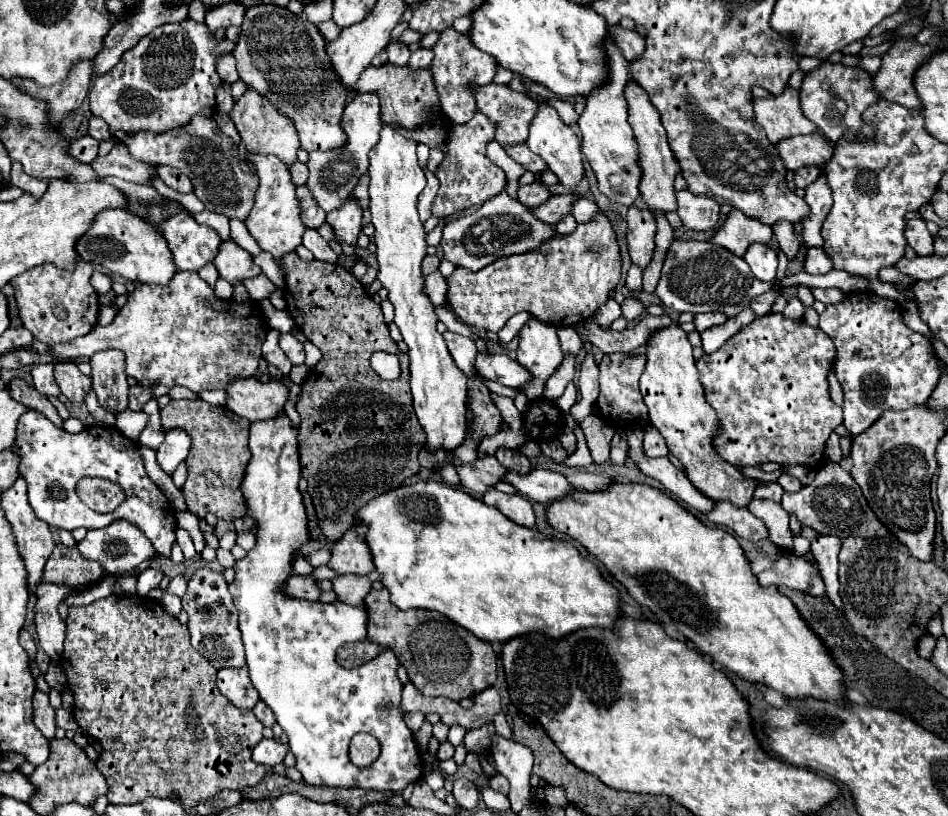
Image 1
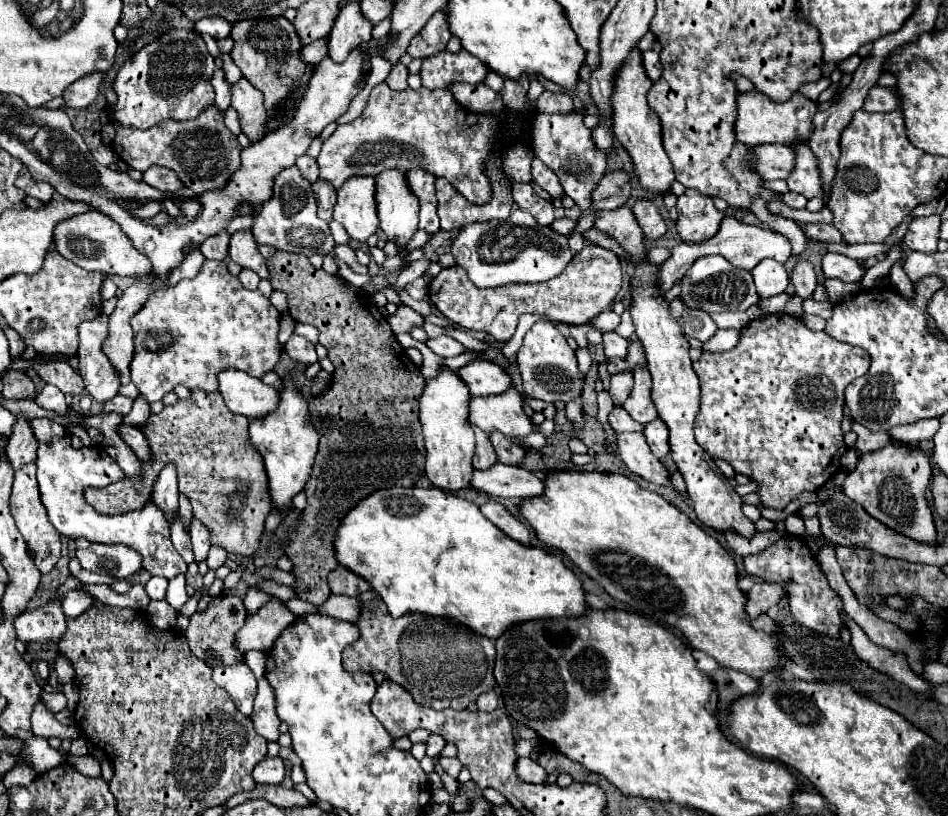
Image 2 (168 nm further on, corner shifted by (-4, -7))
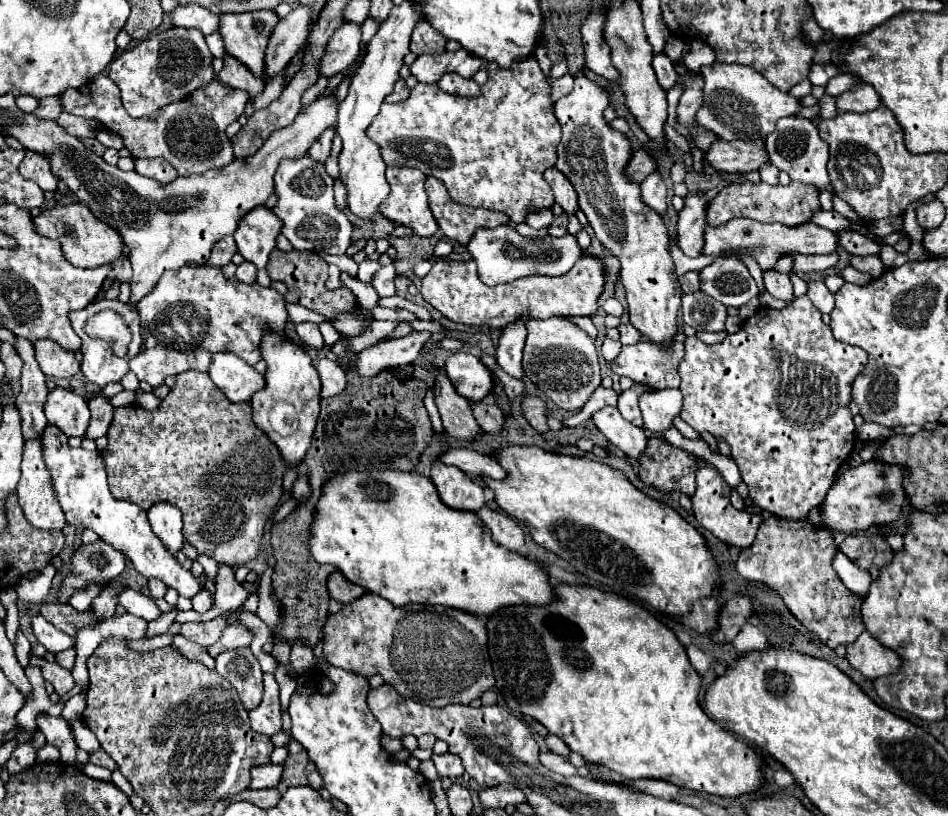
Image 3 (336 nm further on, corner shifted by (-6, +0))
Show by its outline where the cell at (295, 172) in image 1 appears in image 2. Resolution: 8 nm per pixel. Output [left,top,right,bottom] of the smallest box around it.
[295,154,319,182]

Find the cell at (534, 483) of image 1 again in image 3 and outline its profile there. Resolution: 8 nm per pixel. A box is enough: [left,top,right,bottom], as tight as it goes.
[439,449,505,479]

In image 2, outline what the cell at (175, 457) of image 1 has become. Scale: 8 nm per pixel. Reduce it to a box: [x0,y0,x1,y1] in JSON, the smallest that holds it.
[151,462,179,520]

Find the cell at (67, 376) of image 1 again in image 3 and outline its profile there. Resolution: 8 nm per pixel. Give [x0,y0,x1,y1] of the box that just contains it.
[33,339,79,379]

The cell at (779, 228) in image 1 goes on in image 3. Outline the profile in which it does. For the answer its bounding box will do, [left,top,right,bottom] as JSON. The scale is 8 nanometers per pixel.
[807,281,835,313]

